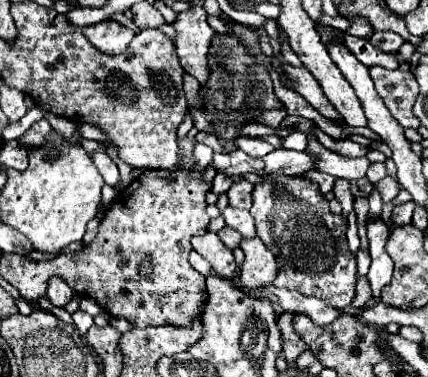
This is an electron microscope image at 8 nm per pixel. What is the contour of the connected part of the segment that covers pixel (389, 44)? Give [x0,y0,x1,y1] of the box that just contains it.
[369,31,405,53]

